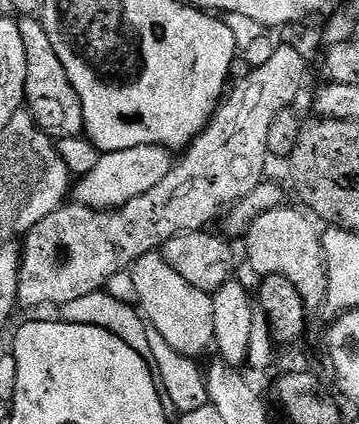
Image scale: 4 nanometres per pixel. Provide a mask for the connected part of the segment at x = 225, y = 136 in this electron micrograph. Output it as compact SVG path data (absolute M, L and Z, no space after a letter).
M274 46L271 58L265 64L252 68L247 81L236 84L224 96L205 130L189 144L171 173L167 173L167 177L163 177L155 189L147 189L143 197L135 197L111 211L96 211L93 207L69 201L31 228L29 234L24 236L21 249L18 304L24 308L49 307L54 303L54 308L60 309L67 305L67 301L76 301L79 297L87 297L87 293L100 291L111 277L115 277L115 273L129 271L133 263L139 261L139 257L164 248L165 242L171 237L179 233L206 230L213 225L209 223L216 219L218 222L233 204L258 187L266 178L265 166L271 163L267 149L271 121L275 121L279 113L294 106L293 102L305 83L305 59L301 56L304 54L296 46L288 46Z

